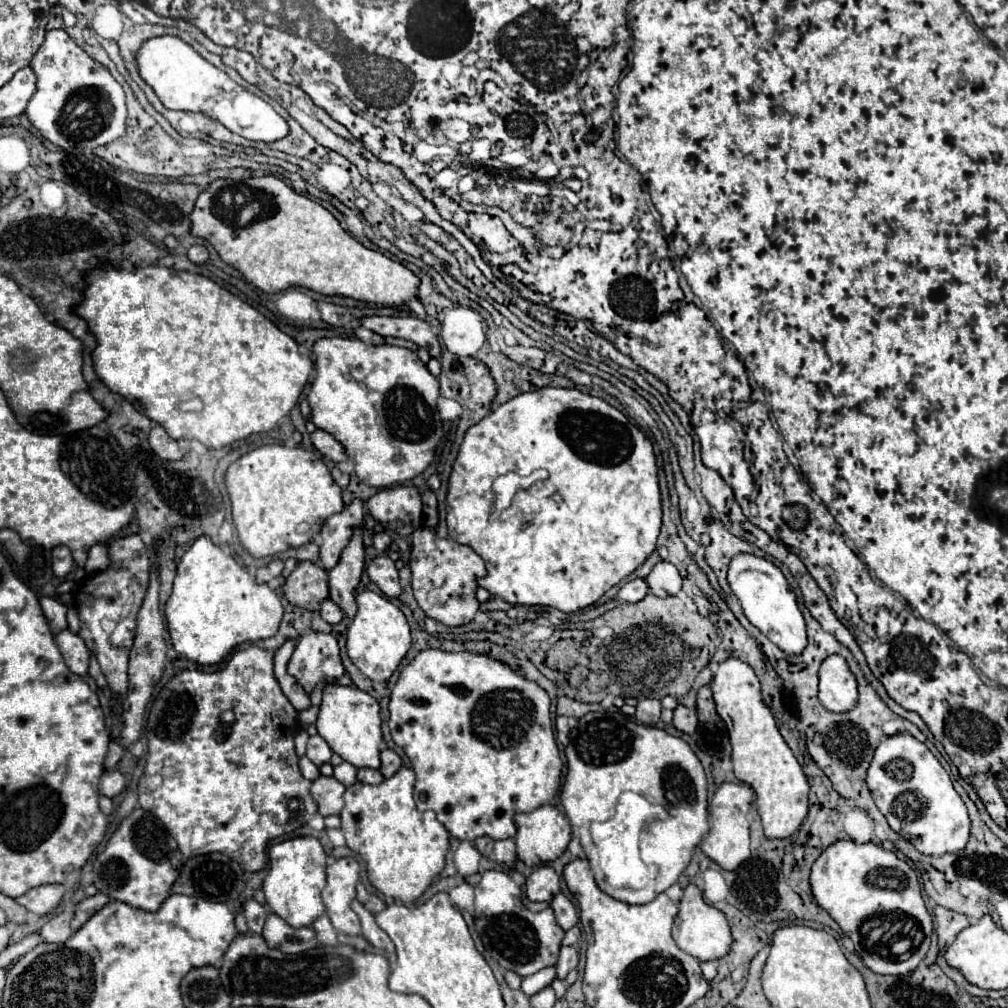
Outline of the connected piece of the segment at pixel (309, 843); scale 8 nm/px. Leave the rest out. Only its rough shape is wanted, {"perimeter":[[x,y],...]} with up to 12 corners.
{"perimeter":[[313,837],[269,849],[267,905],[309,927],[321,901],[327,853]]}

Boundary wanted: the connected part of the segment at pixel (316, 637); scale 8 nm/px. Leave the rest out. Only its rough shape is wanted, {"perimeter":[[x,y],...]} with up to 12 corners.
{"perimeter":[[301,635],[287,673],[307,693],[343,677],[337,637]]}

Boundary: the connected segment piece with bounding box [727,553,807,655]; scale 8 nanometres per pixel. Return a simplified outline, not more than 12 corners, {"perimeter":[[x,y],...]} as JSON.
{"perimeter":[[743,553],[729,585],[745,617],[783,653],[801,655],[797,597],[771,561]]}

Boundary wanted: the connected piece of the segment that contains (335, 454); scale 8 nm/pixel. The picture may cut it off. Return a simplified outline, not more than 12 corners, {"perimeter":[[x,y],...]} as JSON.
{"perimeter":[[317,429],[313,445],[333,463],[347,459],[343,445]]}

